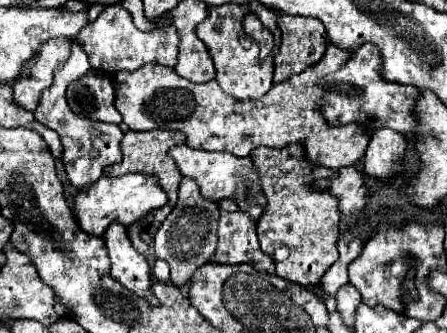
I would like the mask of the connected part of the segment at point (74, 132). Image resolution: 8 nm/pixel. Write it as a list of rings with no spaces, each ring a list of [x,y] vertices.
[[[70,38],[70,56],[66,62],[60,64],[60,68],[54,72],[54,82],[50,88],[46,88],[46,92],[42,92],[42,100],[38,104],[38,108],[34,110],[34,116],[40,124],[52,128],[54,132],[58,132],[60,140],[62,140],[62,162],[66,166],[66,174],[70,178],[70,182],[76,188],[88,186],[94,180],[98,180],[104,174],[104,168],[110,164],[116,164],[122,160],[122,152],[120,152],[120,140],[122,140],[122,130],[116,124],[106,124],[106,122],[94,122],[94,120],[86,120],[84,116],[74,116],[74,112],[70,112],[68,104],[66,104],[66,88],[70,86],[70,82],[78,80],[80,76],[84,76],[90,70],[90,62],[86,58],[86,52],[82,50],[82,44],[78,42],[78,38]]]

